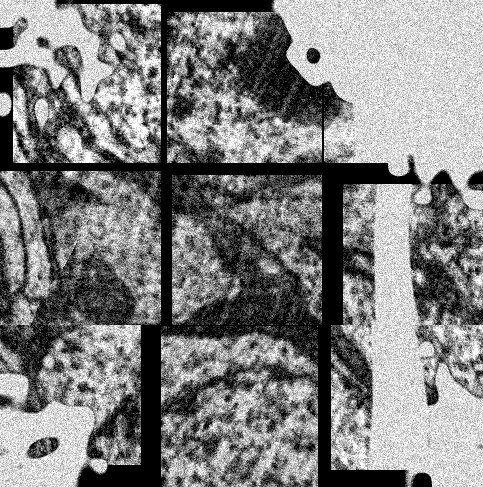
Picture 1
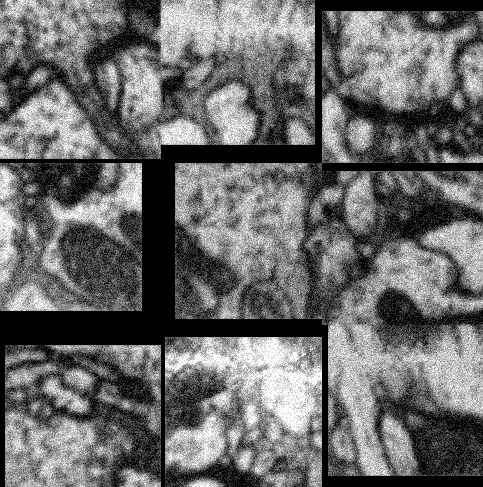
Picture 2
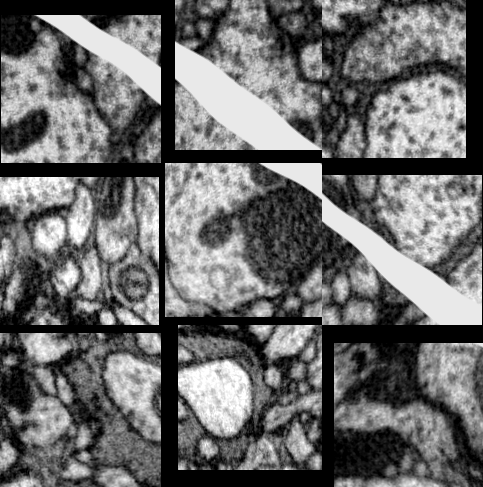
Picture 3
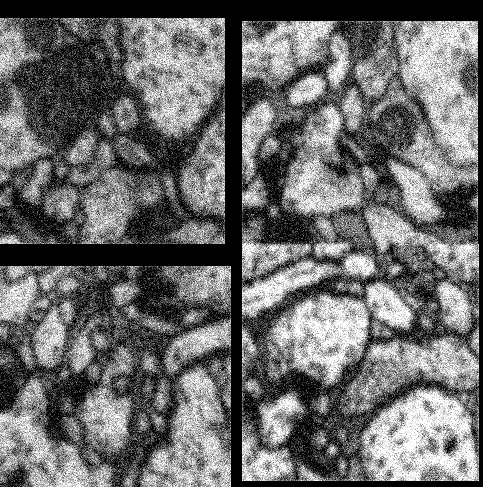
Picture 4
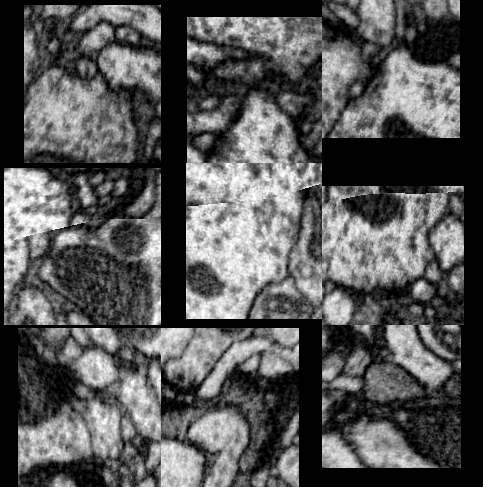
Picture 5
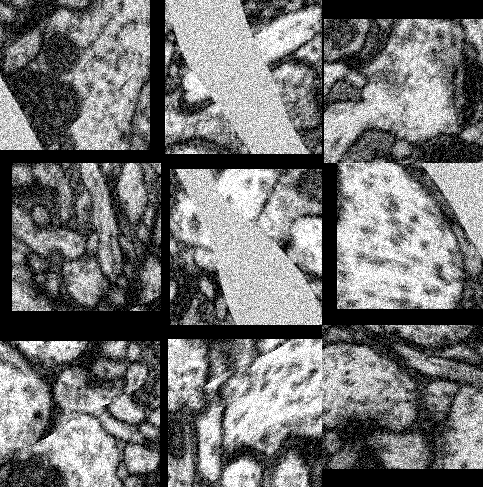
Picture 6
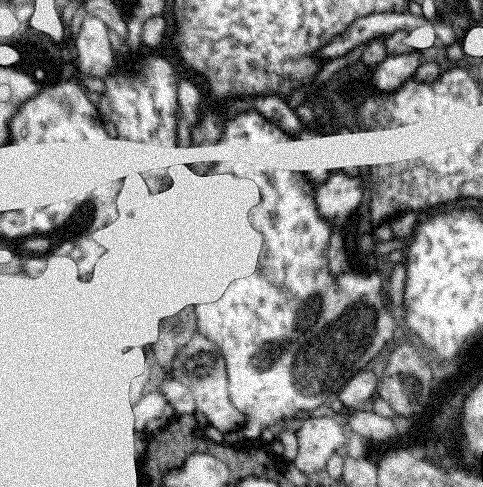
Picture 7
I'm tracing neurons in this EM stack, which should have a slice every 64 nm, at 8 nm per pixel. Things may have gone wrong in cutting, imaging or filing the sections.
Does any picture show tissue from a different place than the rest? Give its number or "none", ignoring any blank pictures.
1

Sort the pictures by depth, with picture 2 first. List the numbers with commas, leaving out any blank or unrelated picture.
2, 7, 5, 3, 4, 6

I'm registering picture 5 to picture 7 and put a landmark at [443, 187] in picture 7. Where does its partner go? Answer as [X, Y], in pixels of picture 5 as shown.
[63, 151]

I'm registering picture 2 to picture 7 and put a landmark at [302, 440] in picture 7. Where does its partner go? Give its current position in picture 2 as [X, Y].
[304, 406]

